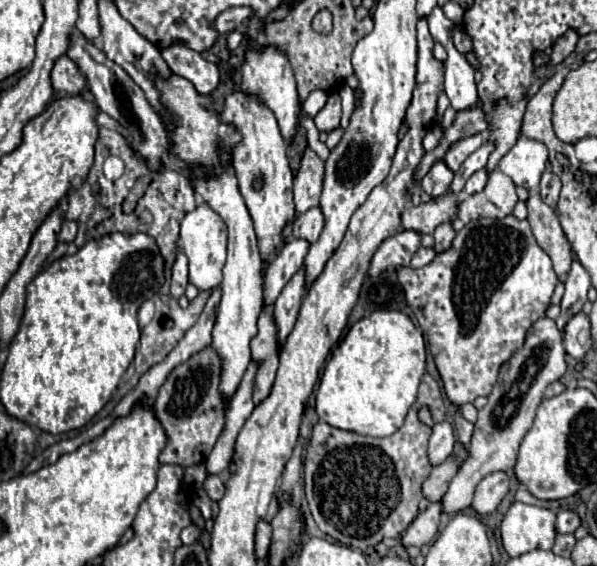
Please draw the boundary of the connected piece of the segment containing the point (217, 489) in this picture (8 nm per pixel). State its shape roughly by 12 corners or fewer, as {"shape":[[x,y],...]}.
{"shape":[[207,475],[203,489],[213,501],[225,494],[219,475]]}

